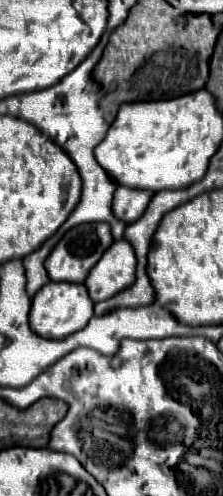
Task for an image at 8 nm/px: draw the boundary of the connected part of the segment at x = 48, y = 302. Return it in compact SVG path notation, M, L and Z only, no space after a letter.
M47 283L43 285L33 301L31 301L31 309L29 309L29 327L45 339L63 339L75 331L79 331L81 327L87 325L87 321L93 315L93 303L87 295L85 285L81 283Z

